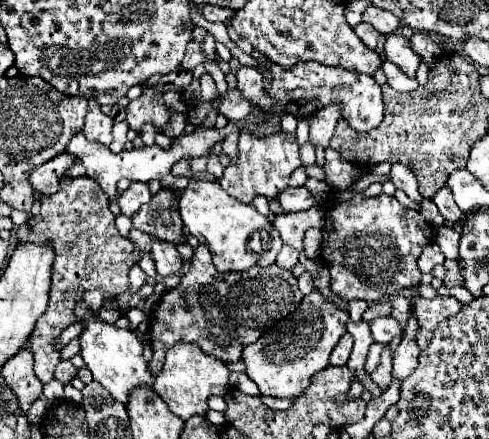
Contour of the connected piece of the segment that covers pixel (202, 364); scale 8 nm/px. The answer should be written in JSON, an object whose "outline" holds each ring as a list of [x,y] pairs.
{"outline":[[[182,344],[182,346],[174,346],[174,350],[170,350],[170,354],[166,354],[166,362],[164,362],[162,372],[156,376],[154,390],[178,418],[188,420],[192,416],[206,416],[208,398],[212,394],[224,396],[228,392],[228,388],[230,388],[228,374],[230,372],[222,360],[202,354],[202,350],[198,350],[198,346]]]}

